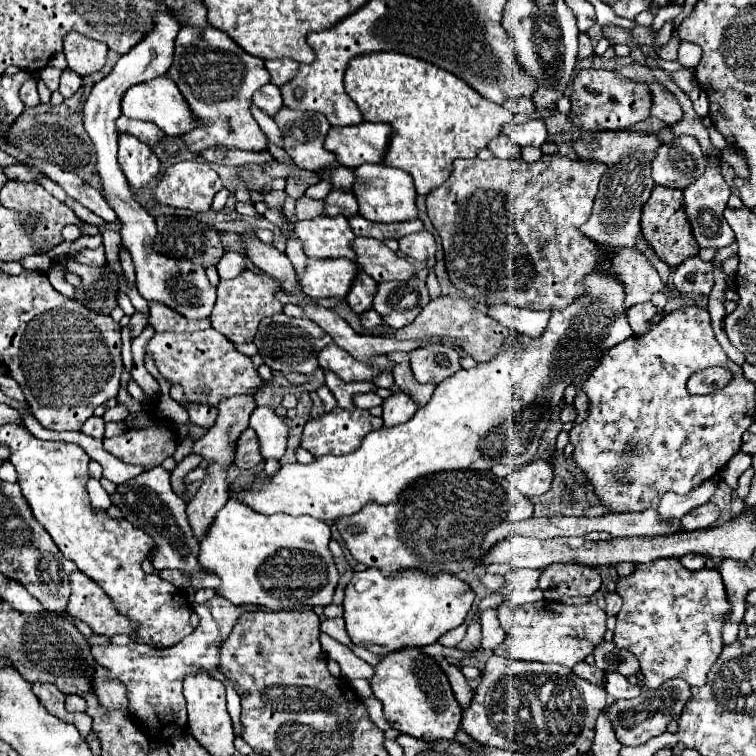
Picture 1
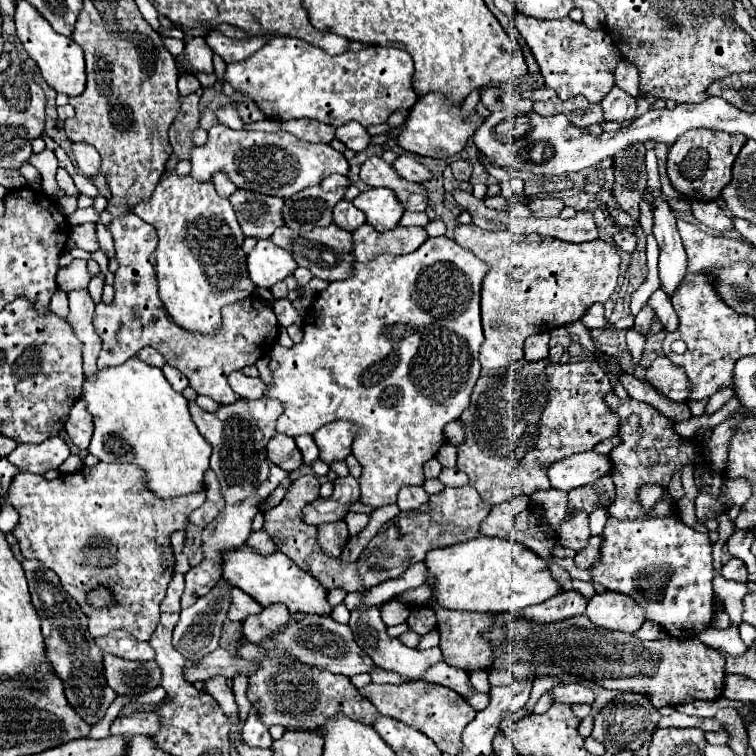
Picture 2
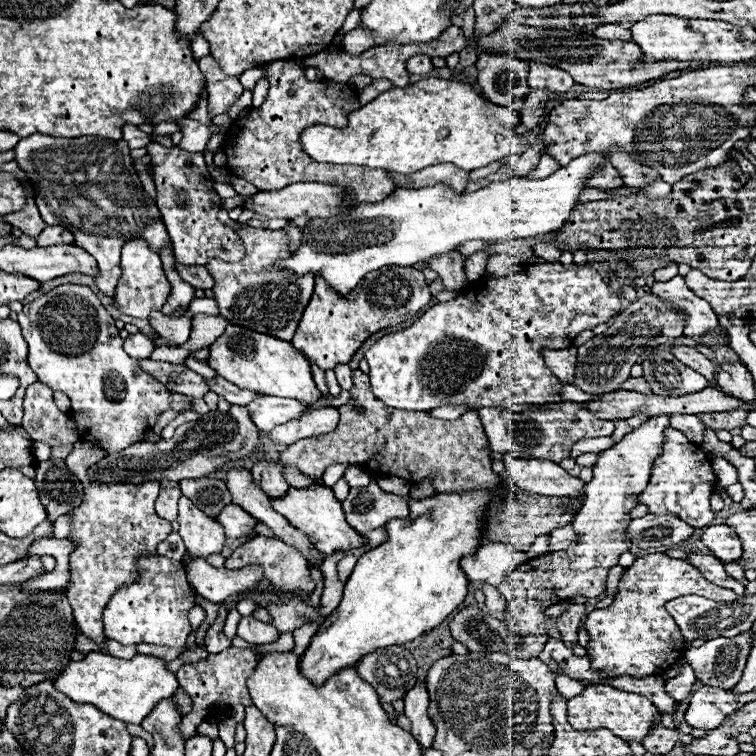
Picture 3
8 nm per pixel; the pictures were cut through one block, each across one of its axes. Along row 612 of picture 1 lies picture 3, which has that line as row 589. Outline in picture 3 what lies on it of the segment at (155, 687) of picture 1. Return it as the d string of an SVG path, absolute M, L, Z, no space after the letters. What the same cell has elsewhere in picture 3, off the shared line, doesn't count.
M192 560L188 566L188 582L210 602L222 604L228 596L244 590L246 586L254 586L262 570L256 566L248 566L242 570L214 568L206 560Z

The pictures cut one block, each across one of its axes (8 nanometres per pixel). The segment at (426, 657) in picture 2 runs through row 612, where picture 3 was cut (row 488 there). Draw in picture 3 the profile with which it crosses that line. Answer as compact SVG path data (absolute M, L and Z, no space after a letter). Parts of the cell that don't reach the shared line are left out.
M374 480L368 486L358 488L354 498L348 496L342 506L348 524L358 530L358 534L386 526L392 518L408 518L410 514L404 498L380 490Z

